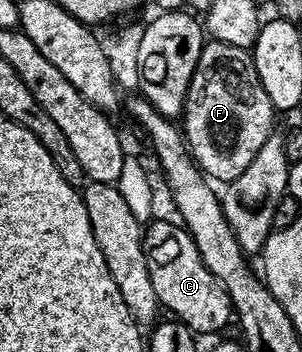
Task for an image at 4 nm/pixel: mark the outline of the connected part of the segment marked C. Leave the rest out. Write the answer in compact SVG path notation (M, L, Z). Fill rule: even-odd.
M151 220L145 226L142 234L142 246L146 252L148 275L152 279L152 291L156 291L159 306L163 310L171 309L174 312L171 314L182 324L189 327L193 333L214 332L221 334L225 325L232 321L232 306L225 287L215 279L212 271L208 271L208 267L204 263L204 259L189 231L177 220L174 220L175 222L158 220Z

